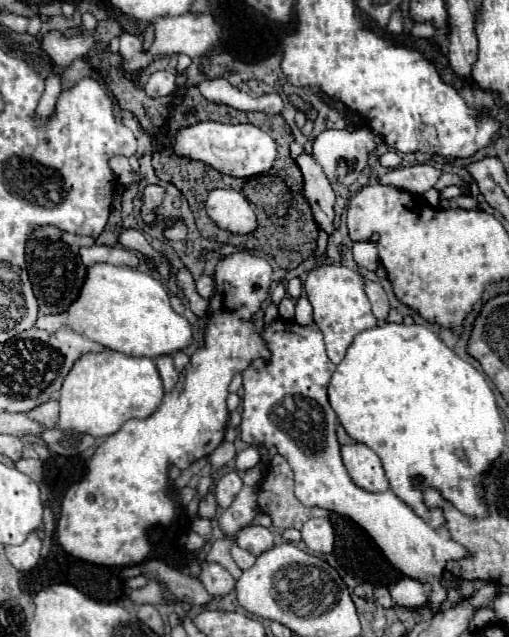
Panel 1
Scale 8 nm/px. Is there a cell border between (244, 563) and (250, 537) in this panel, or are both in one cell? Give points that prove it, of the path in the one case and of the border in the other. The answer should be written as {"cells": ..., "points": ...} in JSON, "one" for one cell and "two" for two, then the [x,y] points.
{"cells":"two","points":[[236,545],[240,546],[242,549],[245,549],[246,551],[252,553],[252,555],[256,556]]}

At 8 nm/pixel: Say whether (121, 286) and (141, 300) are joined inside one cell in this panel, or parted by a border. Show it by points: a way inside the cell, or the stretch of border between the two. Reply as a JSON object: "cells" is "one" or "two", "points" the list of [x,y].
{"cells":"one","points":[[131,295]]}

